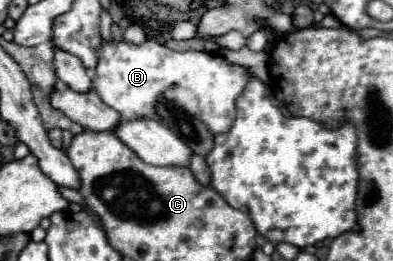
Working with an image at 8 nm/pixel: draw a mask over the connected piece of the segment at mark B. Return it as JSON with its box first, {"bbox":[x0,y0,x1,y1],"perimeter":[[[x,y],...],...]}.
{"bbox":[93,40,247,134],"perimeter":[[[145,40],[141,46],[129,42],[103,42],[93,72],[93,88],[105,104],[121,114],[123,120],[135,120],[141,116],[155,118],[153,108],[163,96],[181,106],[187,114],[203,120],[209,130],[217,134],[231,128],[235,120],[235,98],[243,92],[247,76],[243,66],[229,64],[221,54],[175,52],[157,40]]]}

